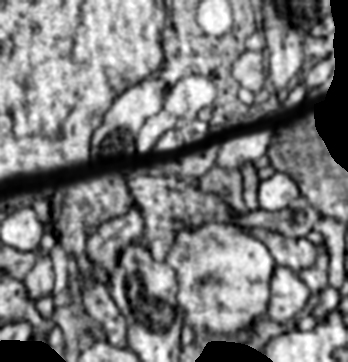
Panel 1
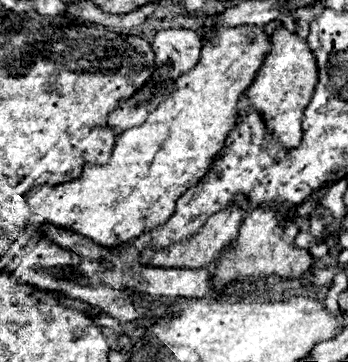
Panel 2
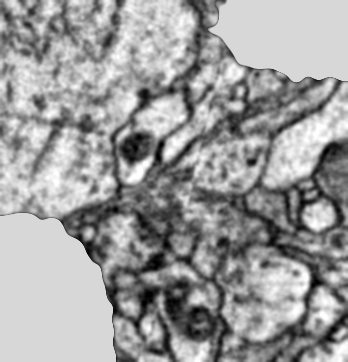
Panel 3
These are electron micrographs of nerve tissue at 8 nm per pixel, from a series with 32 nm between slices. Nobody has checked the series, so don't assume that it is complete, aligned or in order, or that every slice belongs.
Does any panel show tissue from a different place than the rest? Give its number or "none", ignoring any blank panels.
2

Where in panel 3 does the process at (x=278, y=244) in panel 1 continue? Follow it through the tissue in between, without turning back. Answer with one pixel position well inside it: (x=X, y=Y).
(x=337, y=274)

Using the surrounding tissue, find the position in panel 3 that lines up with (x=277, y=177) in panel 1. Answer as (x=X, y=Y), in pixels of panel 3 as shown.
(x=322, y=198)

